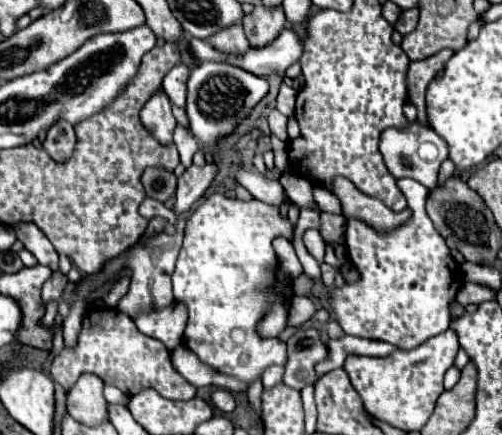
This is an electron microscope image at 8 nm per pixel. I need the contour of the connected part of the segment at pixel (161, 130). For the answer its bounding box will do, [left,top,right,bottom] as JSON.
[141,89,177,145]

